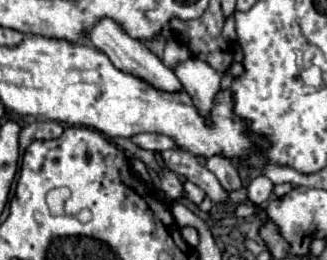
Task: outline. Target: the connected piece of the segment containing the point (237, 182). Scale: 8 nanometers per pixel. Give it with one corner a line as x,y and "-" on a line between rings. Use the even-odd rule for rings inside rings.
219,155
209,157
207,159
207,169
211,173
215,173
215,177
219,179
219,183
223,185
225,191
235,191
235,189
241,187
241,179
237,175
237,169
235,169
235,165
229,159
219,157

